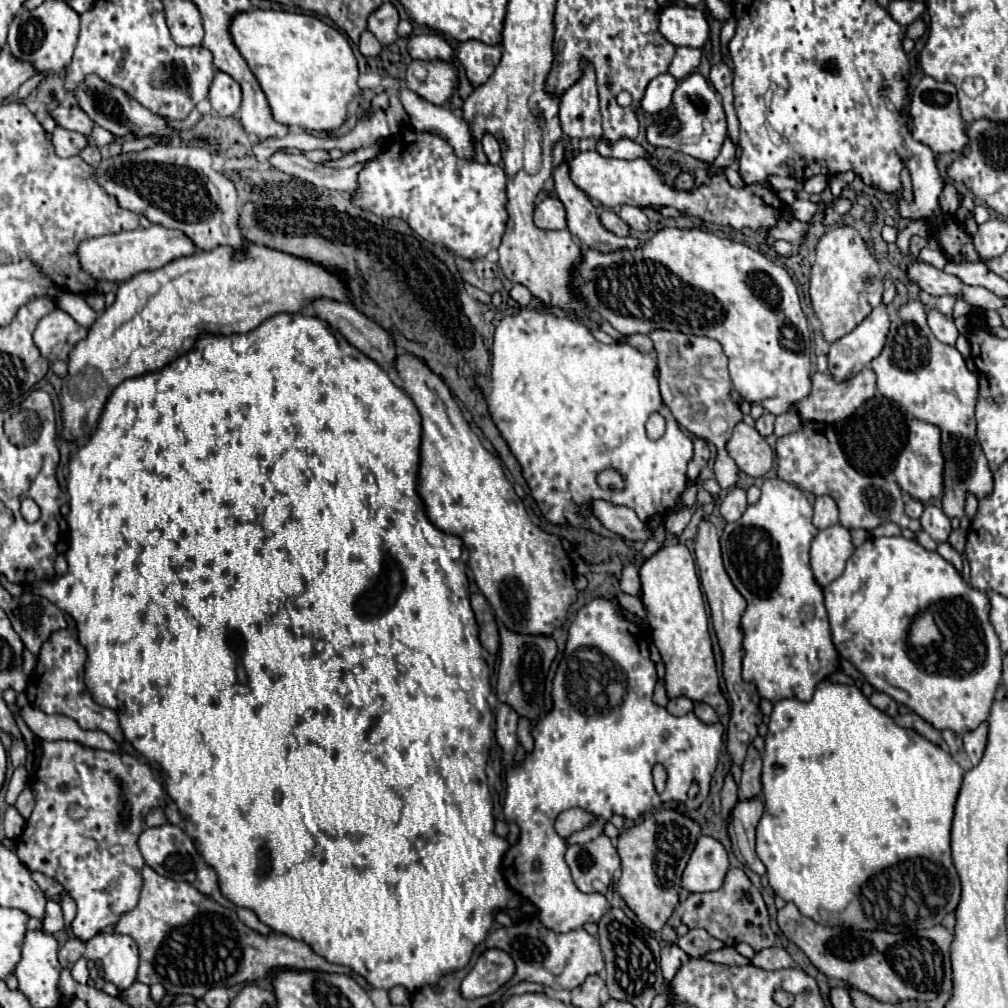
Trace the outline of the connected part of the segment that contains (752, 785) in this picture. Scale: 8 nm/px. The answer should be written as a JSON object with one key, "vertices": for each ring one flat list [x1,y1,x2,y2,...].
{"vertices":[[749,746,743,762,739,798,749,800,749,798,757,798,759,794,761,794,761,756,753,746]]}

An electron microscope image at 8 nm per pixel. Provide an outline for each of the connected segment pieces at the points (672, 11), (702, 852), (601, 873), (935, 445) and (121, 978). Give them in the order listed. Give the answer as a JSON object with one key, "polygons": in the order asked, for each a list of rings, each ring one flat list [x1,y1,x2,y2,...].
{"polygons":[[[683,4,669,6,661,12,659,32,675,48,701,48,709,40,709,24,705,12]],[[701,836,687,862,681,886,689,892,715,892,723,886,729,858,723,844,711,836]],[[605,834,581,846,569,846,565,860,569,864,573,880,587,886,587,894,605,894,613,880,613,872,619,868,619,854]],[[911,418,907,446,899,454,897,466,893,470,897,484,911,498,921,500,923,504,931,502,943,494,943,468,945,468,945,456,941,454,941,428,933,426,931,422,921,422,917,418]],[[101,932,87,942,85,958,87,960,101,960,103,962,103,972,105,972,103,978,107,982,113,982,119,990,129,988,137,980,139,950,137,950,137,944,133,942,133,938,129,938,129,936,123,936,123,934,117,934,117,932]]]}

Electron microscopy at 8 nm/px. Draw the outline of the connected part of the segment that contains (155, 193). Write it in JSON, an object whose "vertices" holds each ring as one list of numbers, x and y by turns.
{"vertices":[[161,144,141,152,119,154,115,158,103,158,95,170,95,178,117,198,121,208,143,214,153,224,183,230,199,250,231,244,237,250,237,258,241,258,245,240,237,228,237,192,233,182,213,168,209,150]]}

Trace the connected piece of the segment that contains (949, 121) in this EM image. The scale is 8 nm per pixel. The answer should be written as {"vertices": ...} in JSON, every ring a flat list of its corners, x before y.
{"vertices":[[923,76,911,92,909,130,915,140,927,144,935,152,963,152,969,138,965,138,965,120,961,118,957,88,951,82,937,82,935,78]]}

